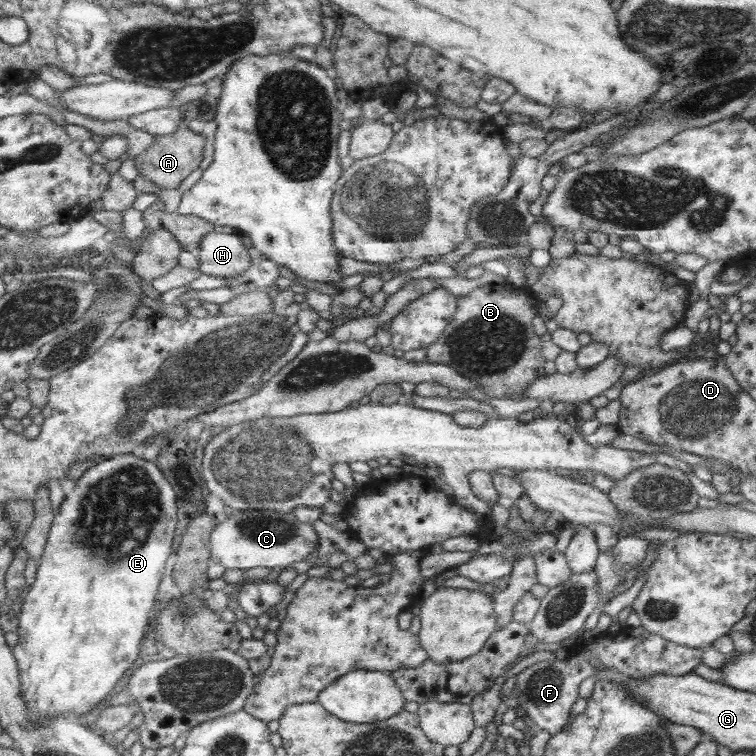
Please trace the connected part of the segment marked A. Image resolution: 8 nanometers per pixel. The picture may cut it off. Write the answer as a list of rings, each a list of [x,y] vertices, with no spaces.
[[[184,118],[177,131],[168,136],[154,136],[154,144],[148,152],[140,153],[133,159],[135,167],[141,177],[153,182],[160,189],[179,189],[181,182],[199,168],[203,162],[203,149],[205,148],[205,136],[195,133],[188,126],[188,119]]]

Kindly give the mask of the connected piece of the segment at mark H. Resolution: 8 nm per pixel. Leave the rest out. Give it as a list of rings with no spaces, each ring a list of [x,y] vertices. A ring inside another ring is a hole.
[[[219,229],[209,232],[201,241],[197,256],[202,273],[230,279],[250,270],[250,251],[235,232],[226,234]]]

